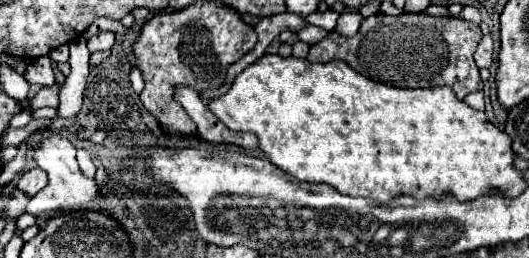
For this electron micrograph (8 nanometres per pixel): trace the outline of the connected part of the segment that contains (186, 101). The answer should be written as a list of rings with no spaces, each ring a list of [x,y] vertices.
[[[179,86],[175,90],[175,98],[181,102],[189,118],[197,124],[199,138],[213,144],[233,144],[243,146],[247,150],[257,150],[259,140],[251,132],[235,132],[227,128],[209,108],[199,100],[199,94],[187,86]]]

